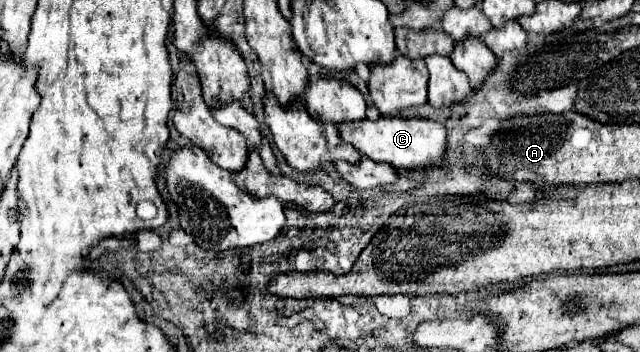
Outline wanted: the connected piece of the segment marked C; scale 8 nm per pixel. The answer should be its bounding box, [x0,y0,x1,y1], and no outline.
[339,116,447,170]

